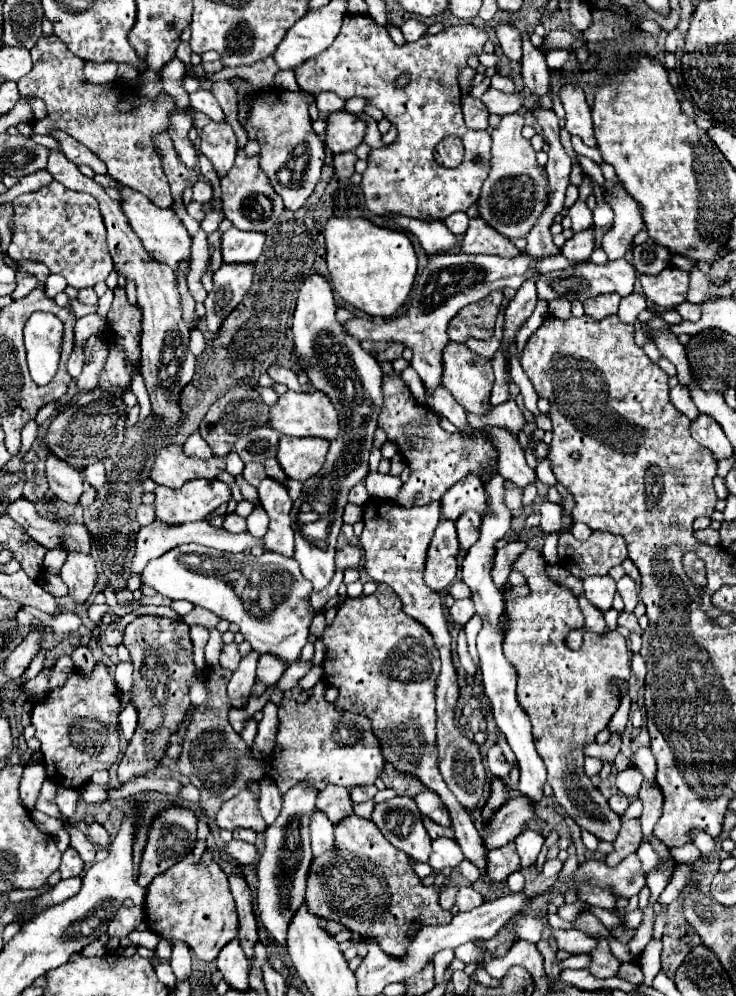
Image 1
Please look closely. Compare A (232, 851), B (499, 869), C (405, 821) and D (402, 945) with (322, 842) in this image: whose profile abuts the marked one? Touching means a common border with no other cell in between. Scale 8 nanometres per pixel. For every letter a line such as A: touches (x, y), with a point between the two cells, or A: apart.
A: apart
B: apart
C: apart
D: touches (332, 845)

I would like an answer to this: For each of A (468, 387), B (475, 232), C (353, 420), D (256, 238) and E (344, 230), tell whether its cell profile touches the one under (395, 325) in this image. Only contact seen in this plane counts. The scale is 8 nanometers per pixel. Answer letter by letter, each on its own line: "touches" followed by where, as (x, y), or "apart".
A: touches (440, 362)
B: touches (492, 255)
C: touches (350, 333)
D: apart
E: touches (406, 301)

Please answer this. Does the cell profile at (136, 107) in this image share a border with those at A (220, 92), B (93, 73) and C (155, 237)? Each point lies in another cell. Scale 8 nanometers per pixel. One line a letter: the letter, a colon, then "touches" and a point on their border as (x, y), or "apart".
A: apart
B: touches (91, 82)
C: touches (146, 197)

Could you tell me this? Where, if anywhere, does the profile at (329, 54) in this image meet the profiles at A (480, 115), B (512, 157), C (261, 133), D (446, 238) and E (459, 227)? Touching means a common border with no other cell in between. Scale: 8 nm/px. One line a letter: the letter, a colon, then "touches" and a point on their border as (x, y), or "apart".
A: touches (463, 118)
B: touches (488, 167)
C: touches (307, 92)
D: touches (416, 218)
E: touches (453, 212)

